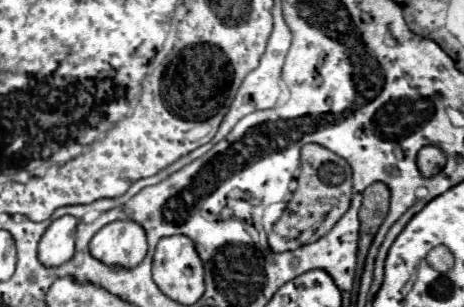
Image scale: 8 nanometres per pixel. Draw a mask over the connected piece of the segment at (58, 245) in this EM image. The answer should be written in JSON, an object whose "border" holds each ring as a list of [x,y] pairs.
{"border":[[[65,215],[53,221],[39,241],[39,261],[47,267],[57,267],[73,257],[77,219]]]}

